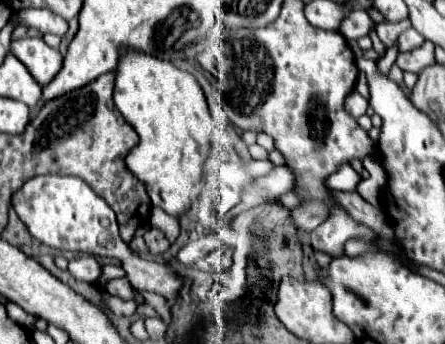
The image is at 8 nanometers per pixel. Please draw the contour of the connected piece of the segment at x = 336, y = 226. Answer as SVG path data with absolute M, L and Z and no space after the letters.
M329 206L329 218L319 226L319 232L313 232L311 236L311 246L327 252L329 256L341 256L343 254L343 244L349 238L367 238L367 240L375 240L377 236L365 228L355 224L341 208L337 206Z

